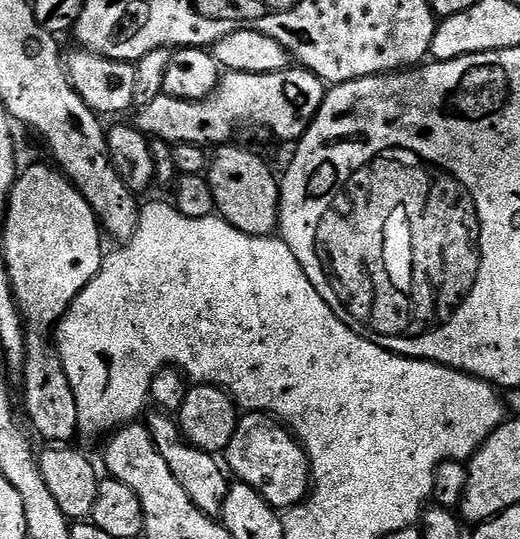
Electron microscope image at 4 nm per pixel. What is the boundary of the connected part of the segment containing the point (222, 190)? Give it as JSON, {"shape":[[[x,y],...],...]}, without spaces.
{"shape":[[[235,144],[216,148],[205,174],[213,187],[218,216],[249,235],[270,237],[279,228],[280,178],[253,150]]]}

